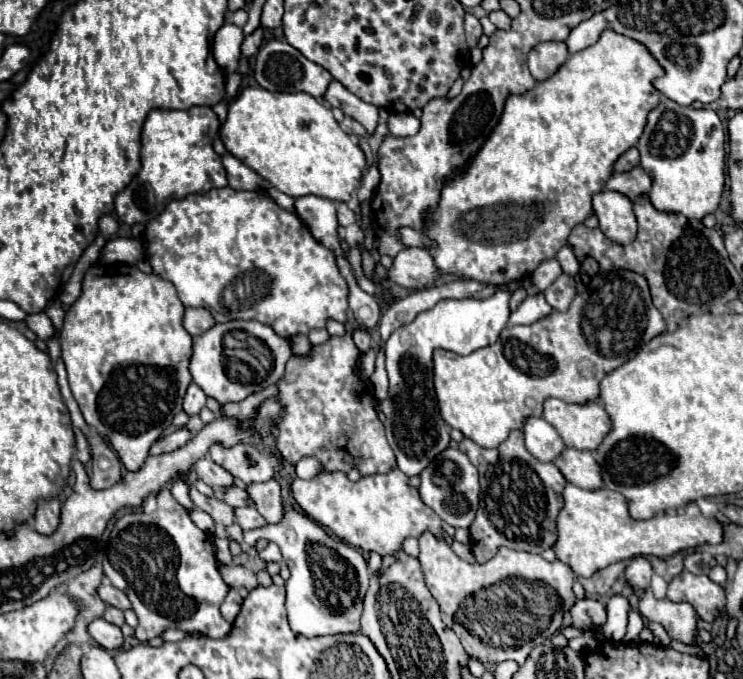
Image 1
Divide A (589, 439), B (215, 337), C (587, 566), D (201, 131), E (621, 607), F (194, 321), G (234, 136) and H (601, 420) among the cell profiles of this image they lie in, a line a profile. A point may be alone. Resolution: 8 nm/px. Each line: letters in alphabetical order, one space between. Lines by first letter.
A H
B
C
D
E
F
G

